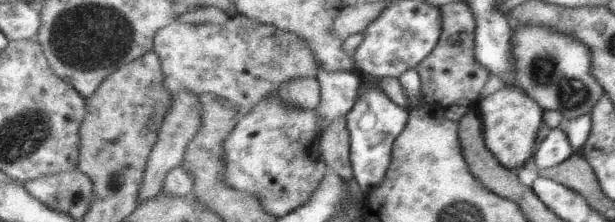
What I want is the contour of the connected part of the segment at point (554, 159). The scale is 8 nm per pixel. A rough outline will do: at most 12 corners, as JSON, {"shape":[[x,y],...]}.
{"shape":[[559,125],[546,133],[533,156],[539,169],[573,153]]}

